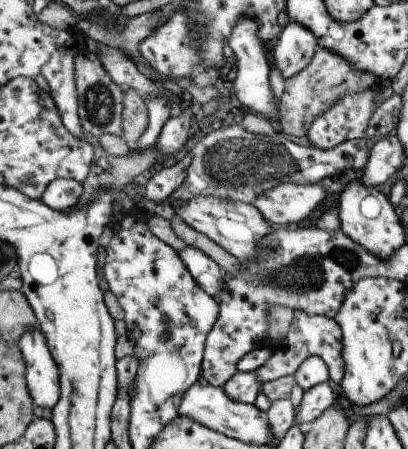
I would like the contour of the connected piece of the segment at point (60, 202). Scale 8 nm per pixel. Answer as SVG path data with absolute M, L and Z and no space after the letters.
M58 178L48 184L41 200L56 212L70 211L70 208L74 208L80 200L83 194L82 187L82 184L76 180Z

